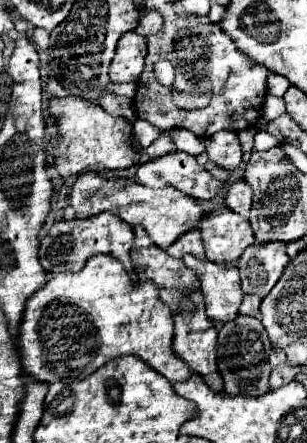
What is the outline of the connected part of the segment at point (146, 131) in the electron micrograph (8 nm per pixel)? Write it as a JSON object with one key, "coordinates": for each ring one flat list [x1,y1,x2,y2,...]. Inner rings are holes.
{"coordinates":[[139,118,133,122,133,132,135,132,137,142,139,142,143,148,147,148,147,146,159,136,159,130,157,130,157,128,153,128,149,122,139,120]]}

